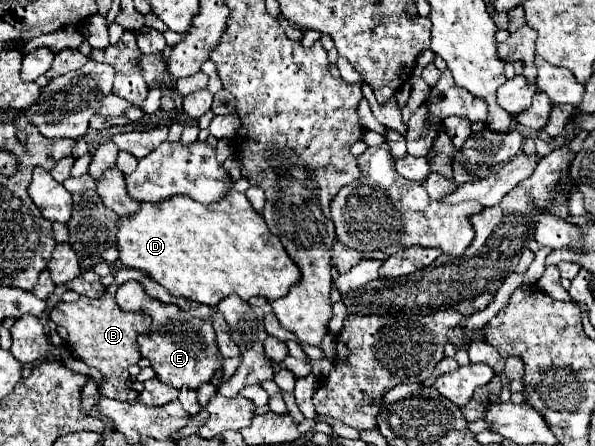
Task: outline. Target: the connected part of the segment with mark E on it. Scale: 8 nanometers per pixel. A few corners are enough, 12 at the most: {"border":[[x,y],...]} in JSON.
{"border":[[138,281],[122,311],[148,313],[140,353],[176,389],[208,383],[222,357],[210,321],[152,299]]}

